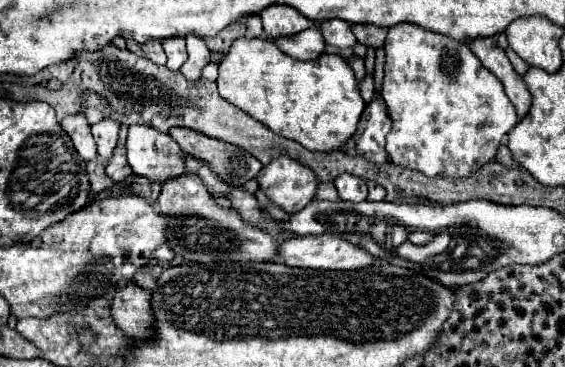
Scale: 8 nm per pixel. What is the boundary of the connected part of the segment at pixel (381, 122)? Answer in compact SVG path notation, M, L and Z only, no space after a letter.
M376 91L372 101L366 103L366 109L358 123L358 131L354 133L358 155L374 165L388 163L390 157L384 145L390 129L392 129L392 119L388 115L388 109L380 91Z

